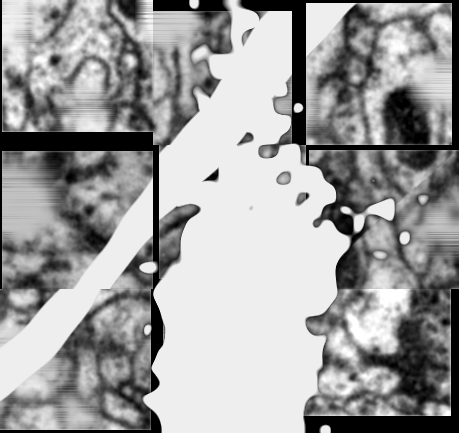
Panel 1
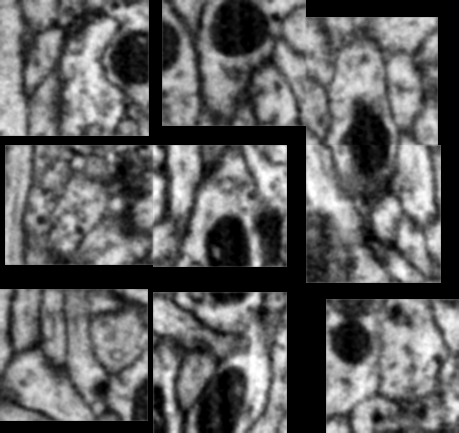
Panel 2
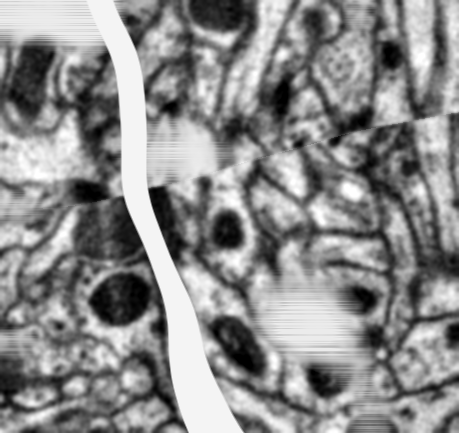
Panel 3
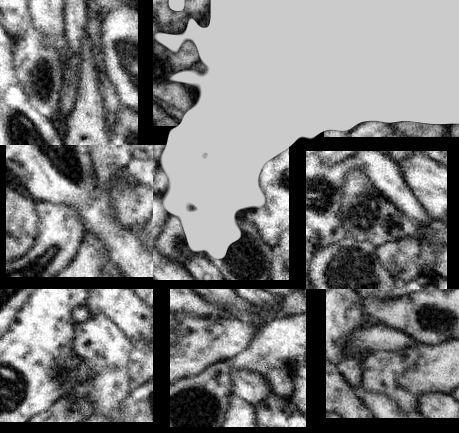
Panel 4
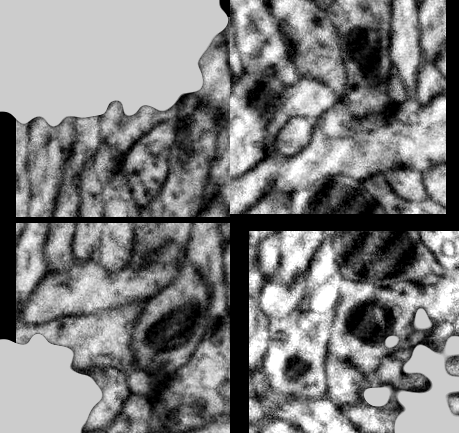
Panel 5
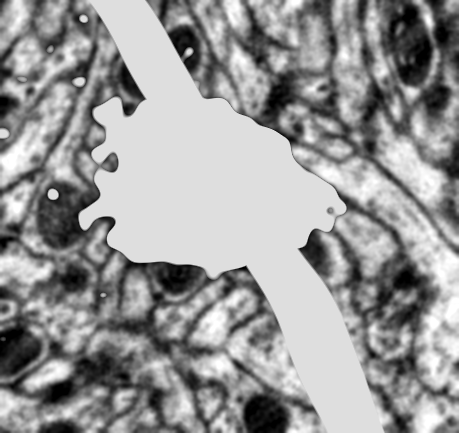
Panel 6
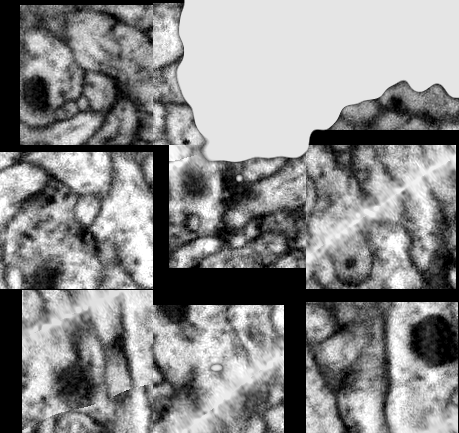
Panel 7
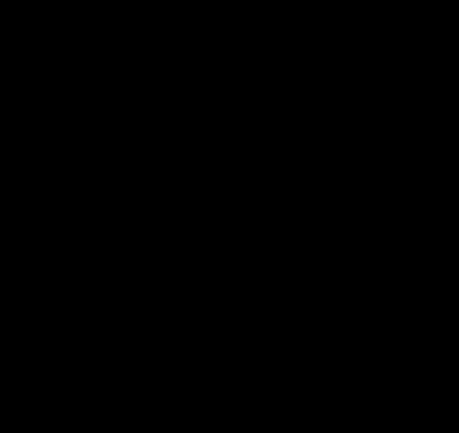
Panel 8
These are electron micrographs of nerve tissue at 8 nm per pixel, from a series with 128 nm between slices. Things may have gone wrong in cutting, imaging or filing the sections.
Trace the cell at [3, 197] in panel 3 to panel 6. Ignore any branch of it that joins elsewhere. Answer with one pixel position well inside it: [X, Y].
[28, 154]

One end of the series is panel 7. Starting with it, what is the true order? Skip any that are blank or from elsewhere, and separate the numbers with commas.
7, 1, 2, 3, 5, 6, 4

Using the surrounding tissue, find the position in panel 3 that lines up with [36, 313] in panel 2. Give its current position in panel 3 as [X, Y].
[449, 279]

